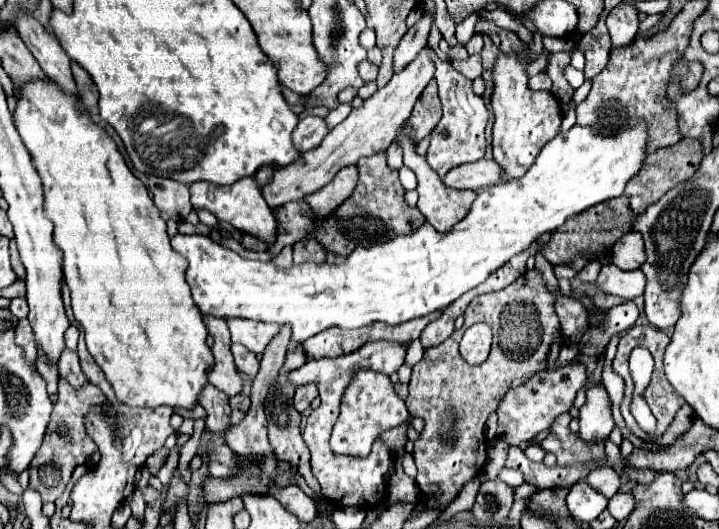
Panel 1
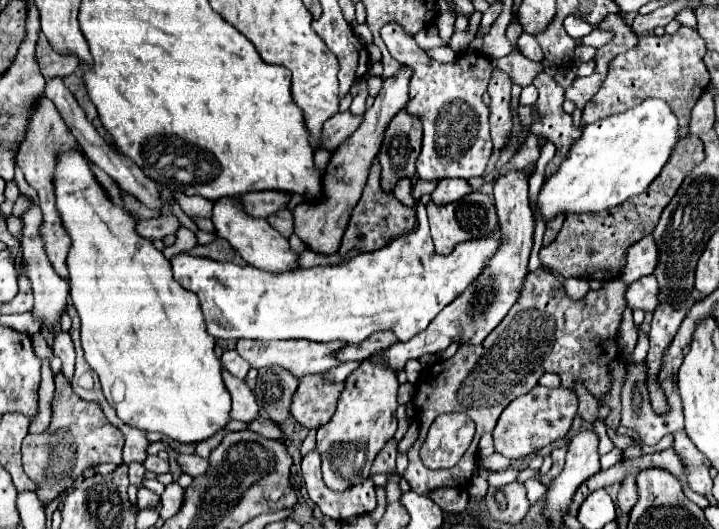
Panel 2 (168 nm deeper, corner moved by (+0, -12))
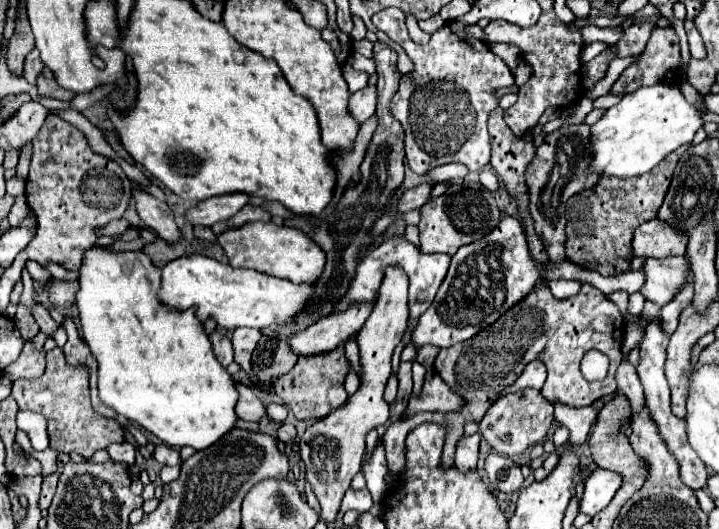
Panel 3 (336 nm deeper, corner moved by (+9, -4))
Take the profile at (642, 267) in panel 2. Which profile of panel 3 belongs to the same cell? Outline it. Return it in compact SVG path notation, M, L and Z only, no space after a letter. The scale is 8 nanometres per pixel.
M649 220L633 232L633 256L667 258L685 254L687 236L673 230L661 220Z

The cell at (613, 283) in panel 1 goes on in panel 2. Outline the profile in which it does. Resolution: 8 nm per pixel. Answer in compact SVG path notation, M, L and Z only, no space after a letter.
M644 276L628 286L626 300L630 308L642 308L644 312L652 312L658 308L658 280L654 276Z

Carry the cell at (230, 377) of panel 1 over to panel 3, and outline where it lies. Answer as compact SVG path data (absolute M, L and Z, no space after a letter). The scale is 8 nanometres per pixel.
M235 382L235 388L239 392L239 402L235 406L235 412L241 420L251 420L251 422L259 422L259 418L265 414L265 406L263 402L255 396L255 392L241 384L241 382Z

